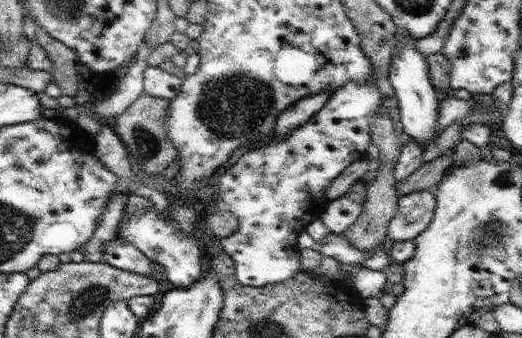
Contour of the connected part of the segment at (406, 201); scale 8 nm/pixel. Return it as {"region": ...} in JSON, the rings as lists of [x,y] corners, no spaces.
{"region":[[[431,190],[399,195],[395,216],[389,222],[387,237],[394,242],[413,241],[433,220],[436,198]]]}

